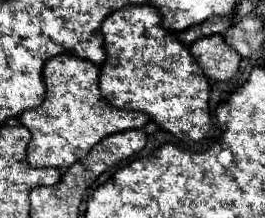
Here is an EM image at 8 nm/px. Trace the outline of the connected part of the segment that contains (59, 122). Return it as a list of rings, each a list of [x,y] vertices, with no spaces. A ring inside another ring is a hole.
[[[70,53],[56,55],[46,63],[46,97],[42,105],[18,115],[20,123],[32,133],[26,151],[26,161],[30,167],[68,169],[78,159],[86,157],[88,151],[106,135],[126,129],[140,129],[148,123],[148,115],[140,111],[124,111],[106,105],[98,91],[98,75],[98,65]]]

